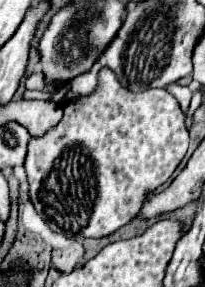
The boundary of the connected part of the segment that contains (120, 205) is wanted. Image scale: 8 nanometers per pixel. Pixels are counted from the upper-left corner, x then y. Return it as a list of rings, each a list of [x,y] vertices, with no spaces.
[[[107,68],[99,72],[97,88],[87,96],[63,102],[63,112],[57,126],[39,138],[31,138],[27,146],[25,172],[31,202],[53,232],[75,240],[101,238],[133,220],[141,210],[145,194],[171,178],[189,146],[185,114],[165,88],[129,92]]]

